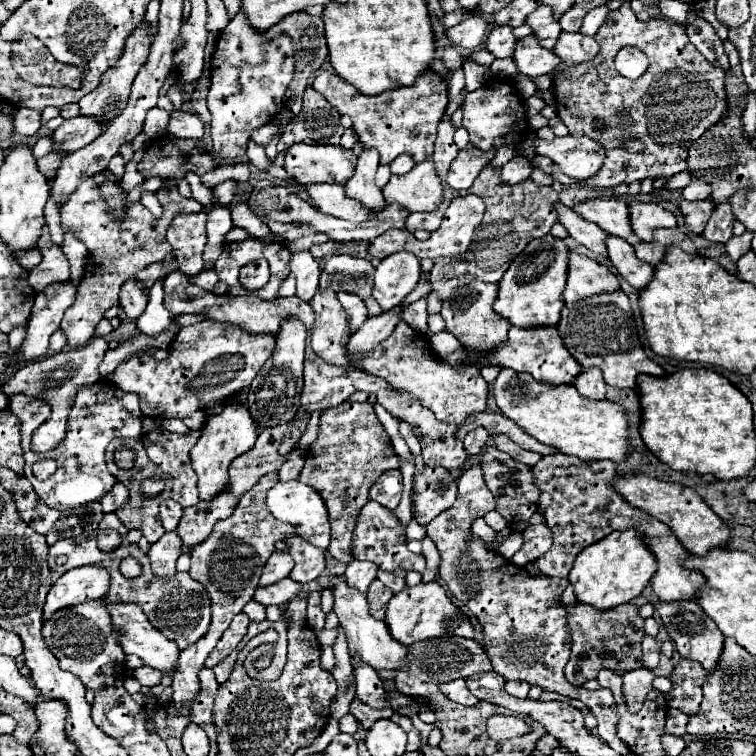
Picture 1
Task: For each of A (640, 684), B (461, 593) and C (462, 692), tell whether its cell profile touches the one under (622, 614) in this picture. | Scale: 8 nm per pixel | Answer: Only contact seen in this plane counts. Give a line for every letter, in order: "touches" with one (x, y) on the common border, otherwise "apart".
A: touches (631, 671)
B: touches (570, 652)
C: apart

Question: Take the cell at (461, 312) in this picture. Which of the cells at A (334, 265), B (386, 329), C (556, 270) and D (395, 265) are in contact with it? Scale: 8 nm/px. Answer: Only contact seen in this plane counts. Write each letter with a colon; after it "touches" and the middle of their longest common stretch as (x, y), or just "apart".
A: apart
B: apart
C: touches (496, 312)
D: apart

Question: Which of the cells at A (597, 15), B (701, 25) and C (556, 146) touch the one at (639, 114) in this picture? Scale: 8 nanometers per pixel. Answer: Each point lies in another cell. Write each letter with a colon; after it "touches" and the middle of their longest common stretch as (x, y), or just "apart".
A: touches (601, 24)
B: touches (701, 52)
C: touches (601, 147)

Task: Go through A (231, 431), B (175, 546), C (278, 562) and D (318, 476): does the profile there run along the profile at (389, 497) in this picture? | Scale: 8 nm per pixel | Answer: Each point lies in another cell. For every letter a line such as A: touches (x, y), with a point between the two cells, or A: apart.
A: apart
B: apart
C: apart
D: touches (378, 478)

